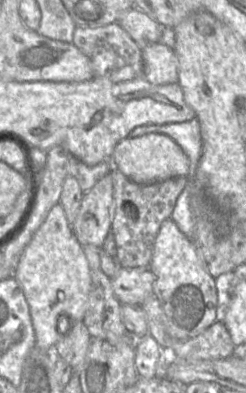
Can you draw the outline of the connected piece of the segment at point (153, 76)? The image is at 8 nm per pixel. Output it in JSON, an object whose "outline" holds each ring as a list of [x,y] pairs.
{"outline":[[[160,42],[142,49],[143,76],[153,85],[178,82],[178,59],[174,49]]]}

